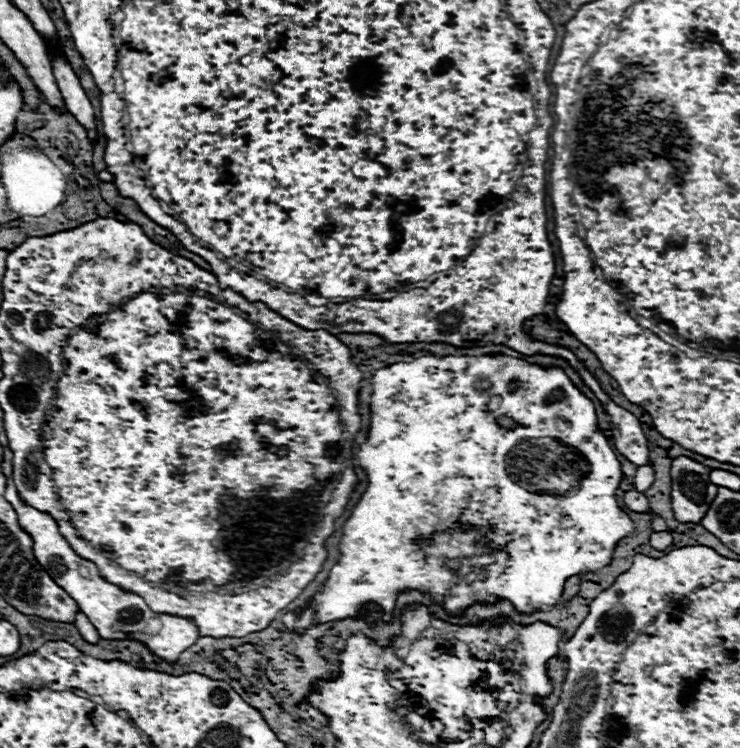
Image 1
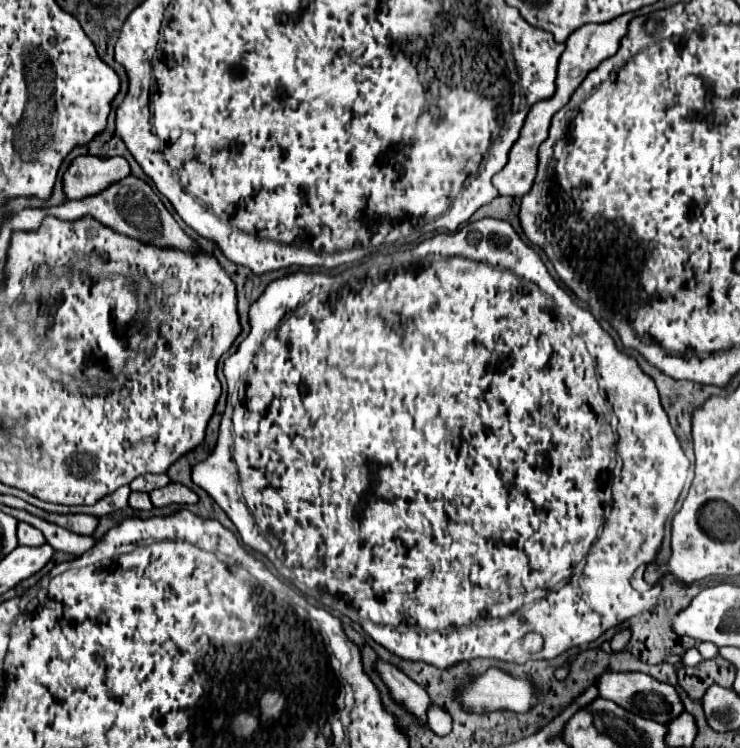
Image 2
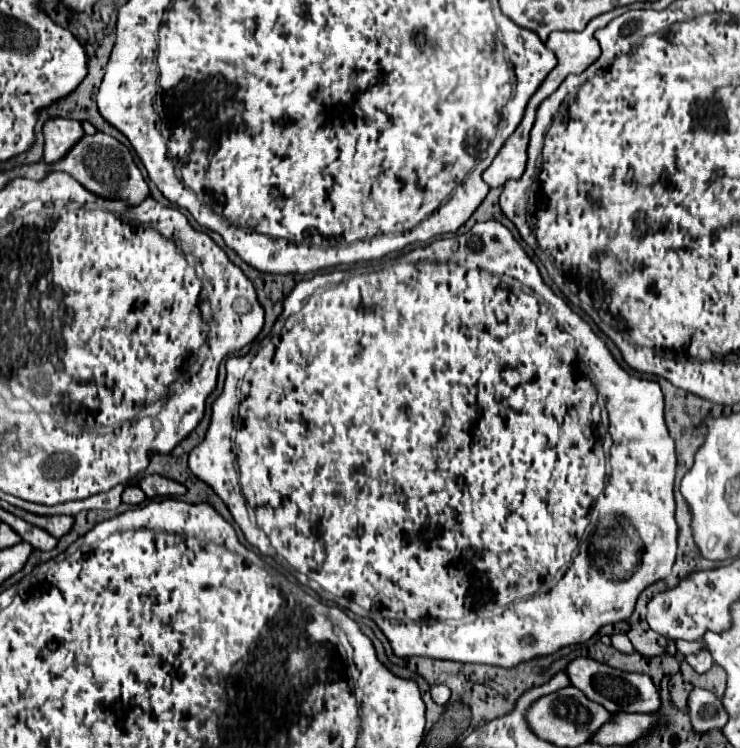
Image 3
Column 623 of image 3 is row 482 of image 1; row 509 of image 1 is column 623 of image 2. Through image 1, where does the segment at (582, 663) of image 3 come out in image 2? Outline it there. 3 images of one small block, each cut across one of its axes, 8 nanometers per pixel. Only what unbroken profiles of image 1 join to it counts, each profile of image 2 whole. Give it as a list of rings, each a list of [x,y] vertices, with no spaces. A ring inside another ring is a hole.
[[[620,672],[620,674],[602,674],[600,682],[596,682],[596,688],[600,692],[600,698],[612,700],[618,706],[622,706],[624,710],[632,712],[632,714],[640,714],[642,718],[666,724],[672,718],[676,718],[678,714],[682,714],[684,706],[678,698],[678,692],[664,682],[658,682],[656,678],[642,674],[642,672]]]

